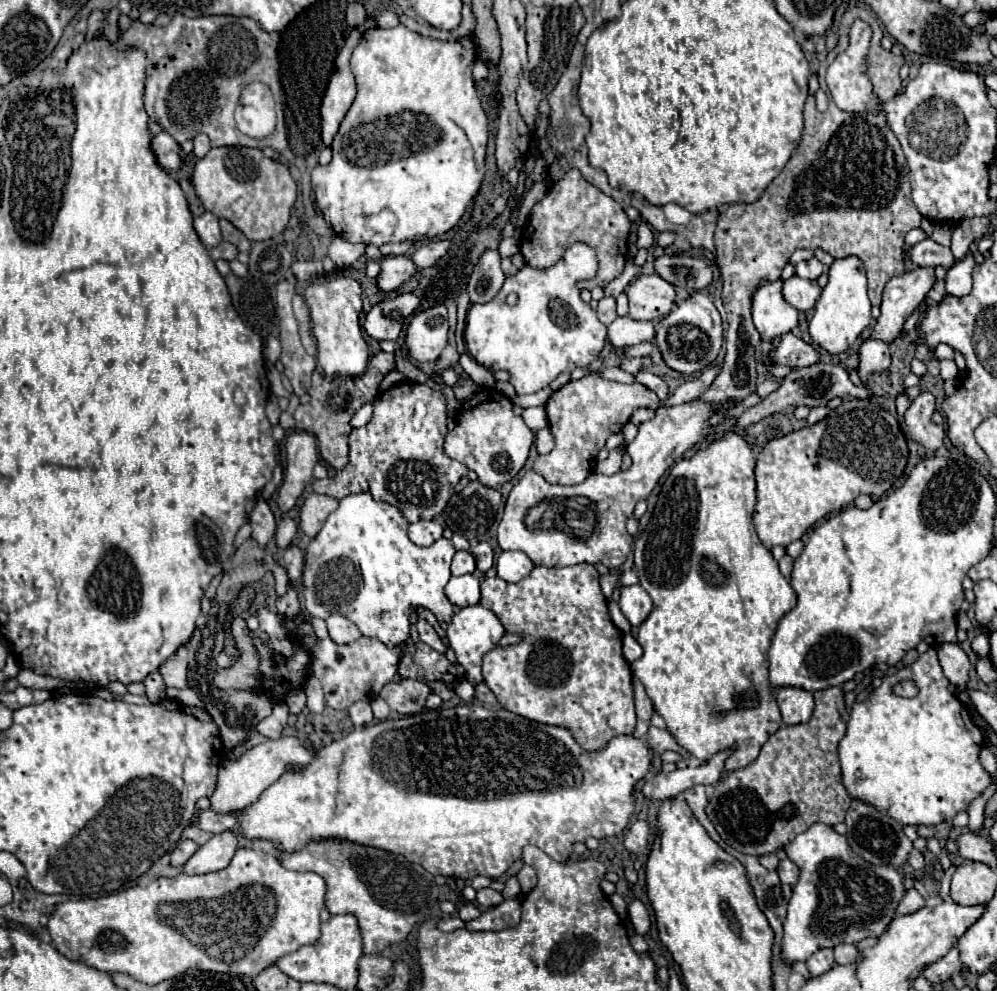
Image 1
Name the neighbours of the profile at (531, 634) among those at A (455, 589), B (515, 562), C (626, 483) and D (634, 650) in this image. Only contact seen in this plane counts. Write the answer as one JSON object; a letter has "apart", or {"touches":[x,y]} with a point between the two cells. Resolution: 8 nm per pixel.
{"A":{"touches":[479,592]},"B":{"touches":[517,581]},"C":{"touches":[565,565]},"D":{"touches":[621,650]}}

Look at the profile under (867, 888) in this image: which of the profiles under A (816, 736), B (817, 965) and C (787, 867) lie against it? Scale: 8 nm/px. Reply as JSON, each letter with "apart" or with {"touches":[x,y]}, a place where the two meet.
{"A":{"touches":[806,829]},"B":{"touches":[818,948]},"C":{"touches":[796,867]}}

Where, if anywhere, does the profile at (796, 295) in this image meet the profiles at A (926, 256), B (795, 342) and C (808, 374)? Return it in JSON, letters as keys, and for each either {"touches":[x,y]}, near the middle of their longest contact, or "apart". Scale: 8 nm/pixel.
{"A":"apart","B":"apart","C":"apart"}

